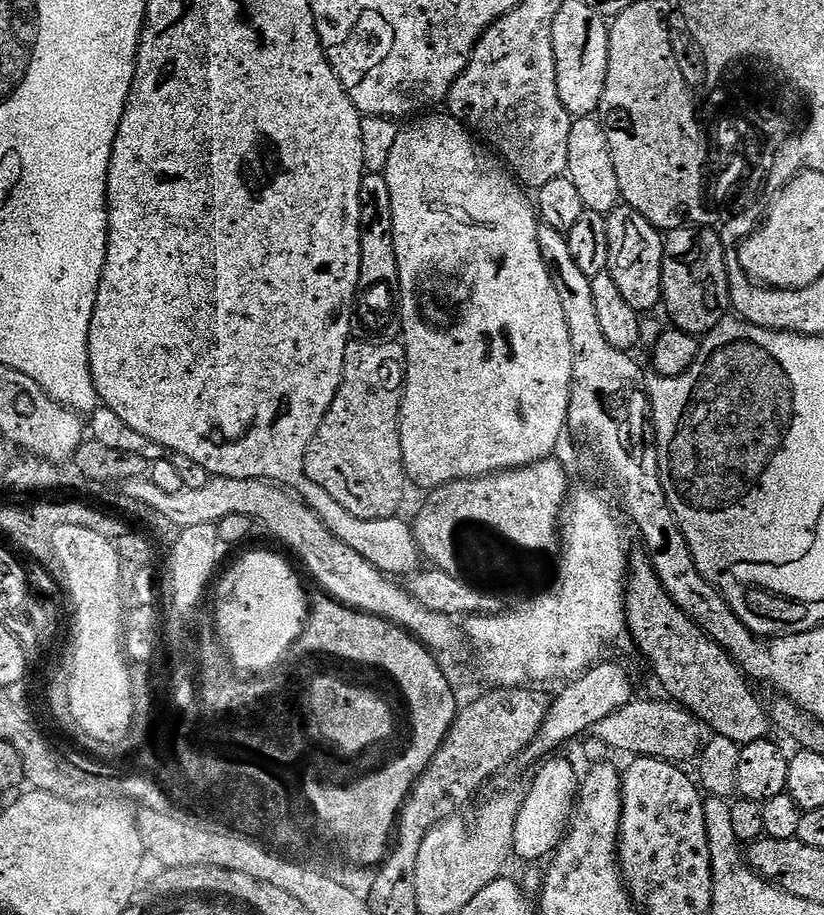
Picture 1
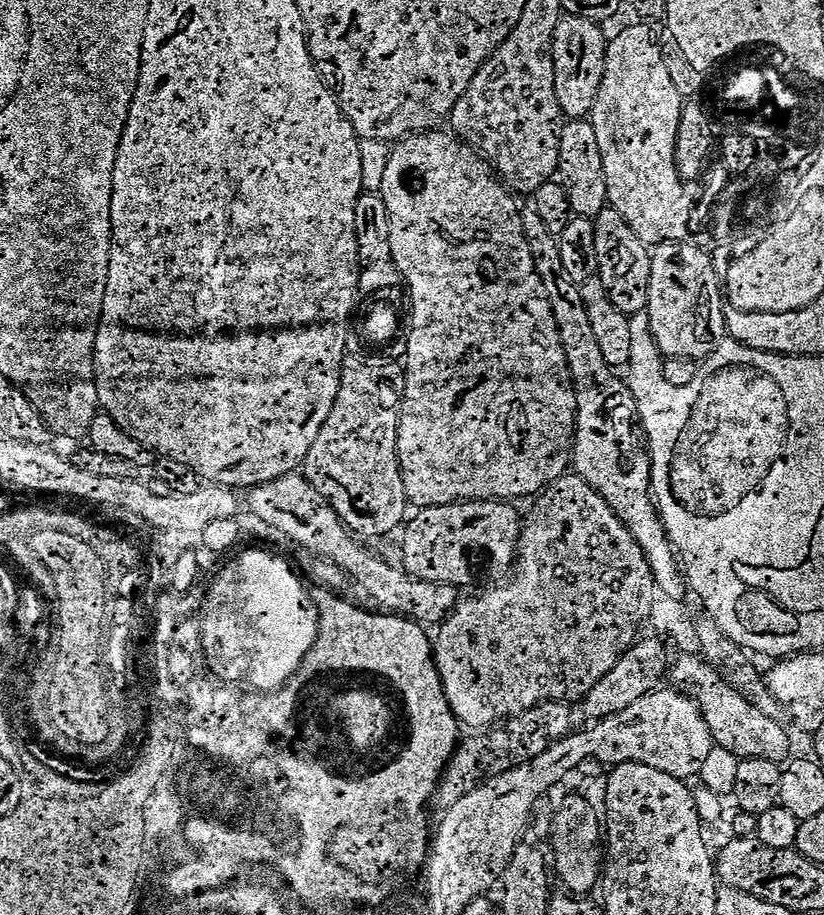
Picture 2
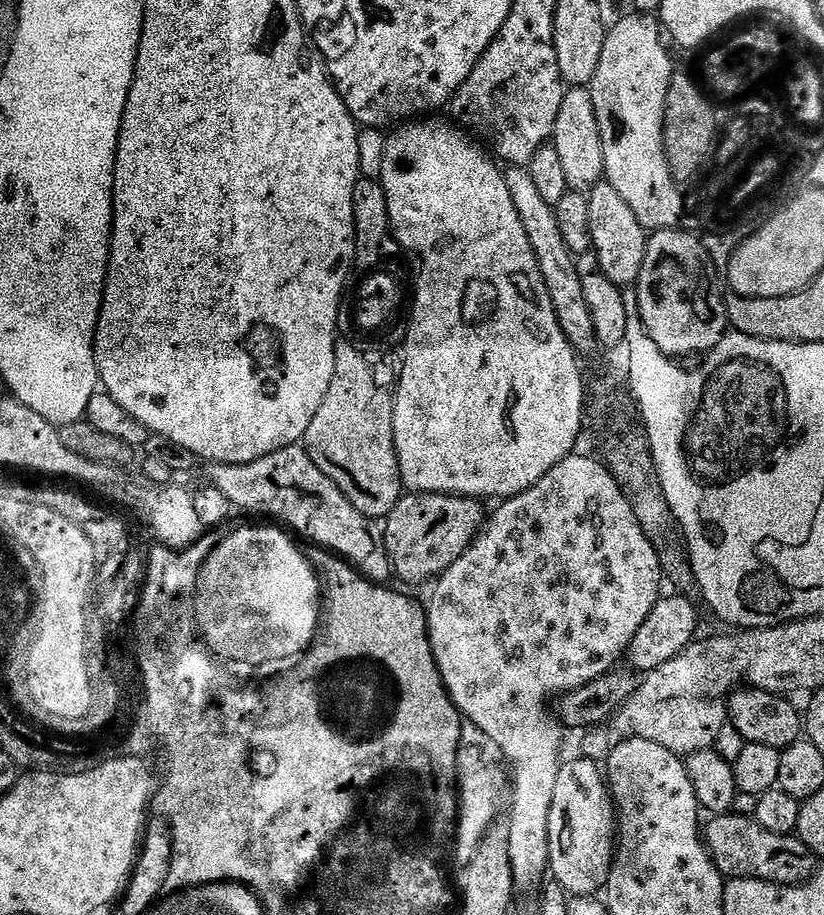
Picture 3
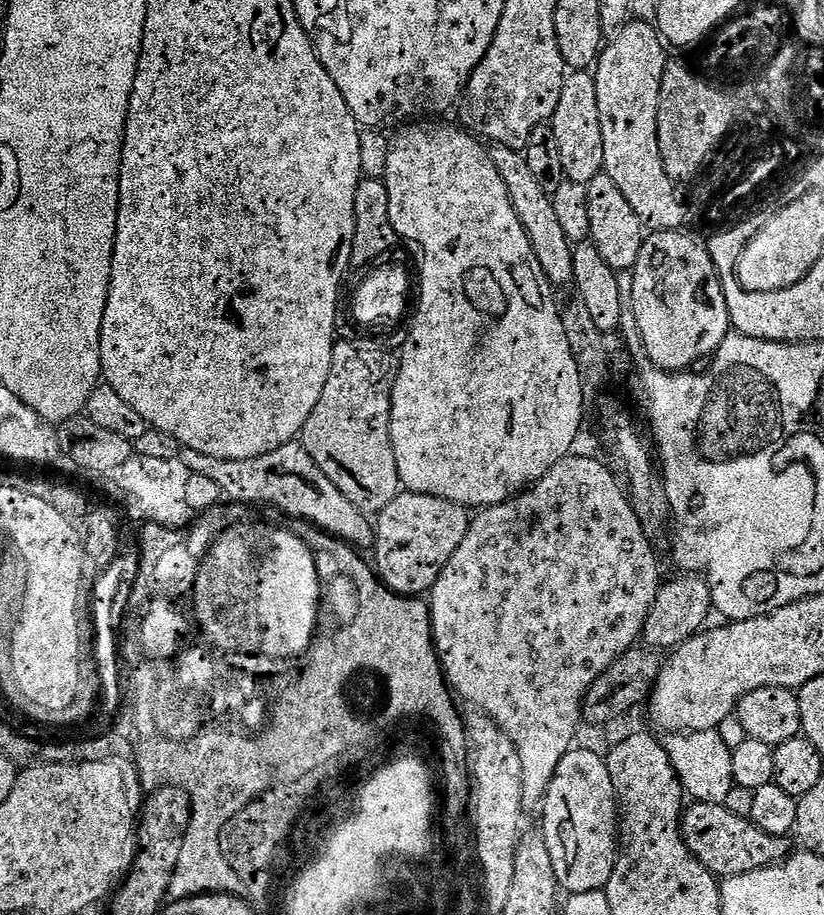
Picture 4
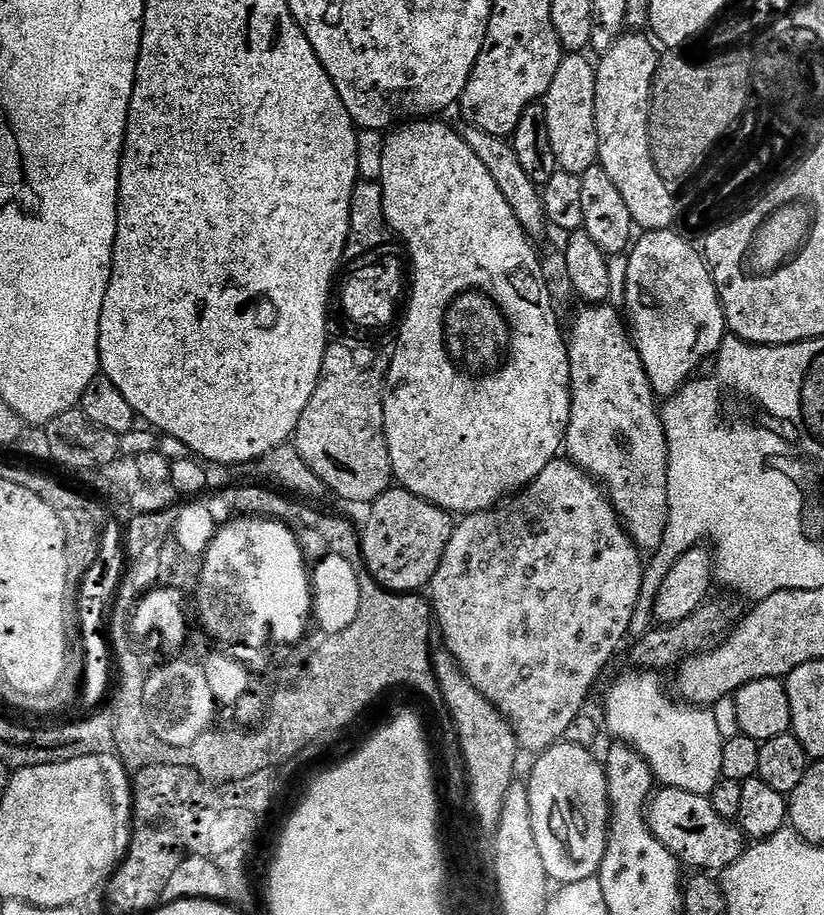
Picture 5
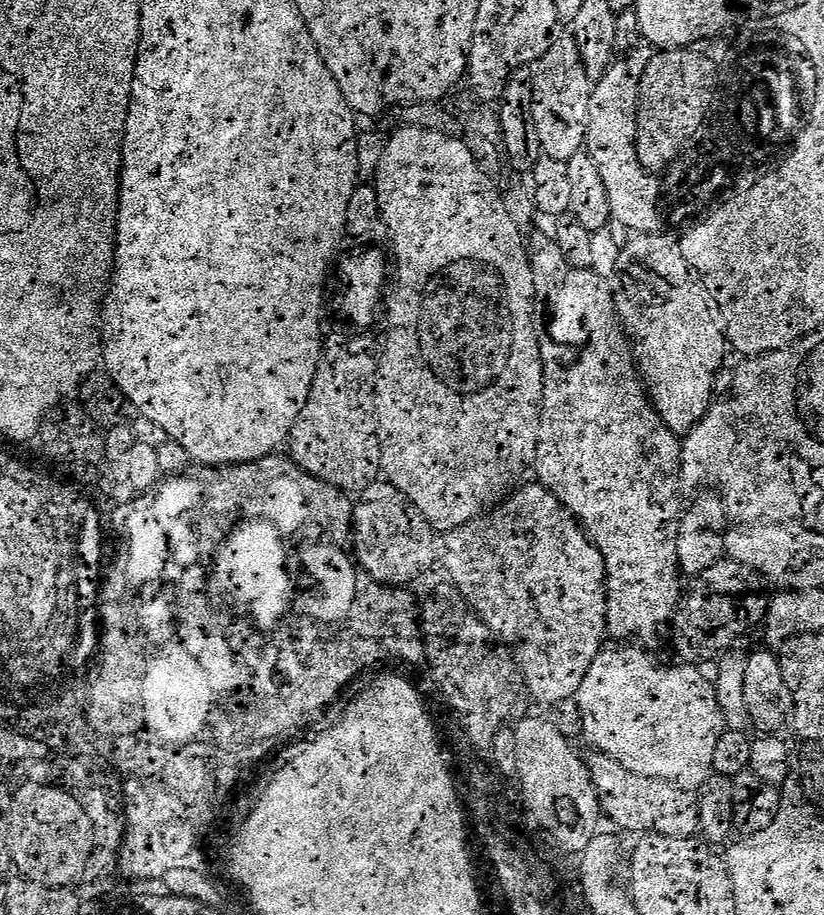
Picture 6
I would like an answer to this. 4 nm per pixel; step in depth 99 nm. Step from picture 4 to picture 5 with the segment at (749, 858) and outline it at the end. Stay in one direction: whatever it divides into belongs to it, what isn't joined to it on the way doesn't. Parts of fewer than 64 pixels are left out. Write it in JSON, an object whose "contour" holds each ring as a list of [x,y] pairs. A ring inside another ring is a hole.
{"contour":[[[669,786],[659,790],[661,792],[651,797],[646,808],[648,829],[685,865],[723,873],[743,854],[746,847],[743,831],[733,821],[732,825],[726,817],[719,816],[709,797]]]}

